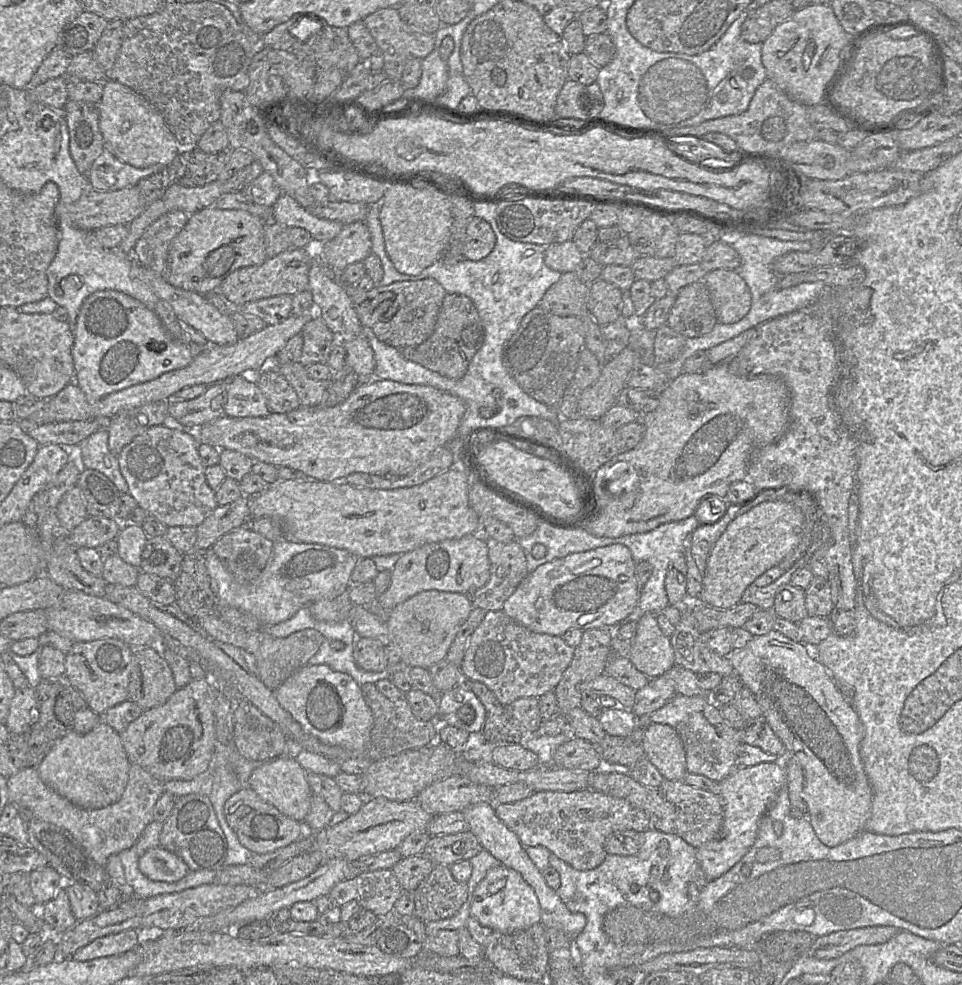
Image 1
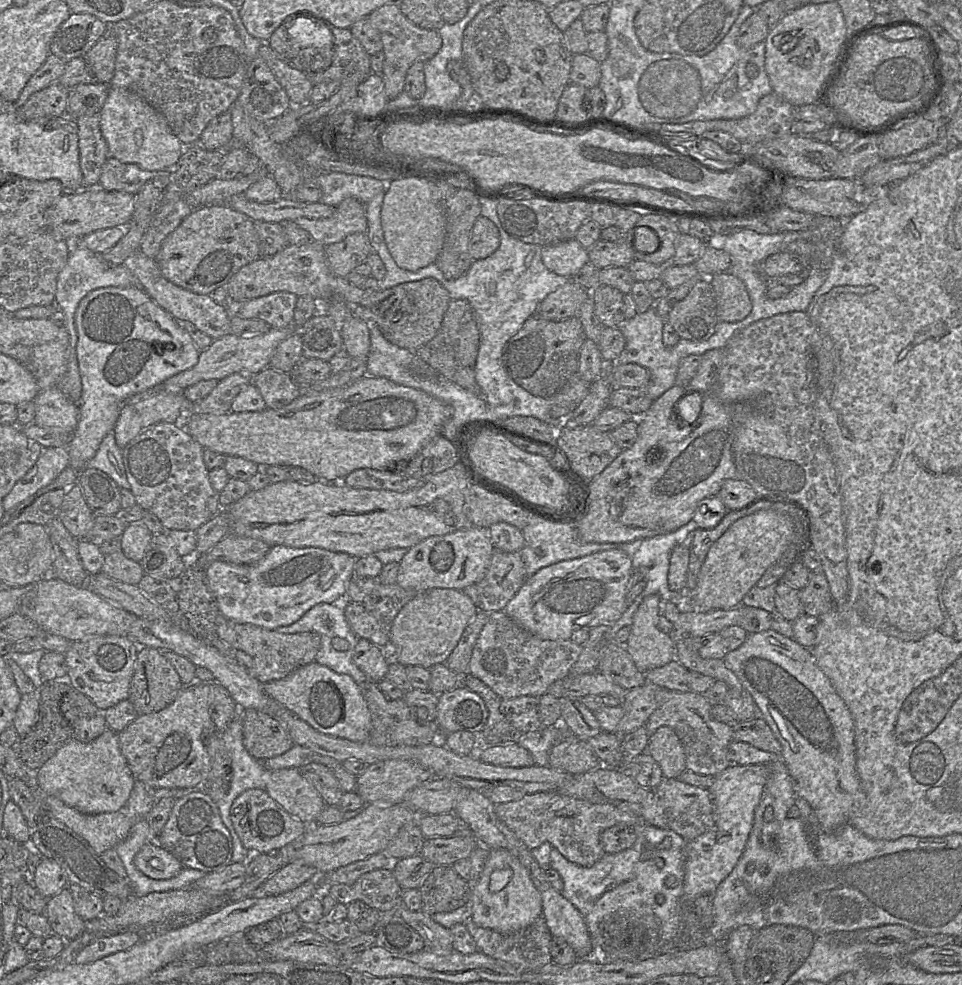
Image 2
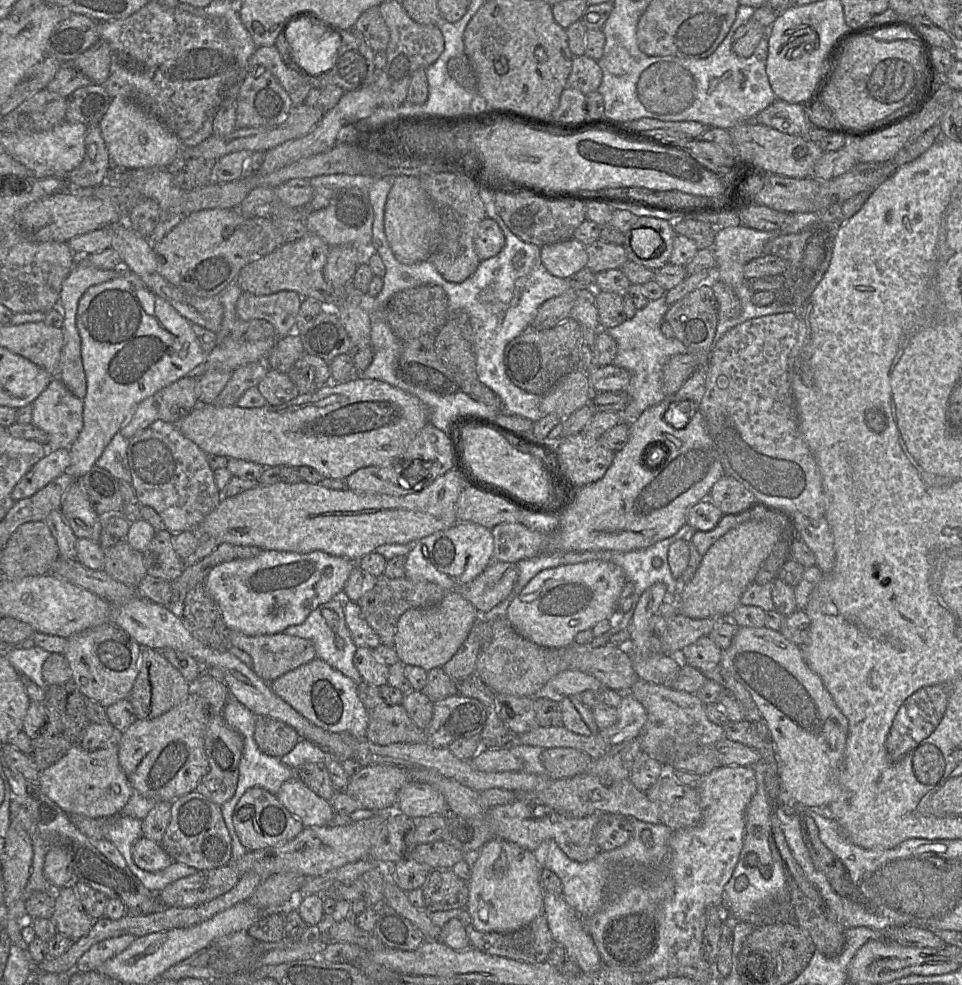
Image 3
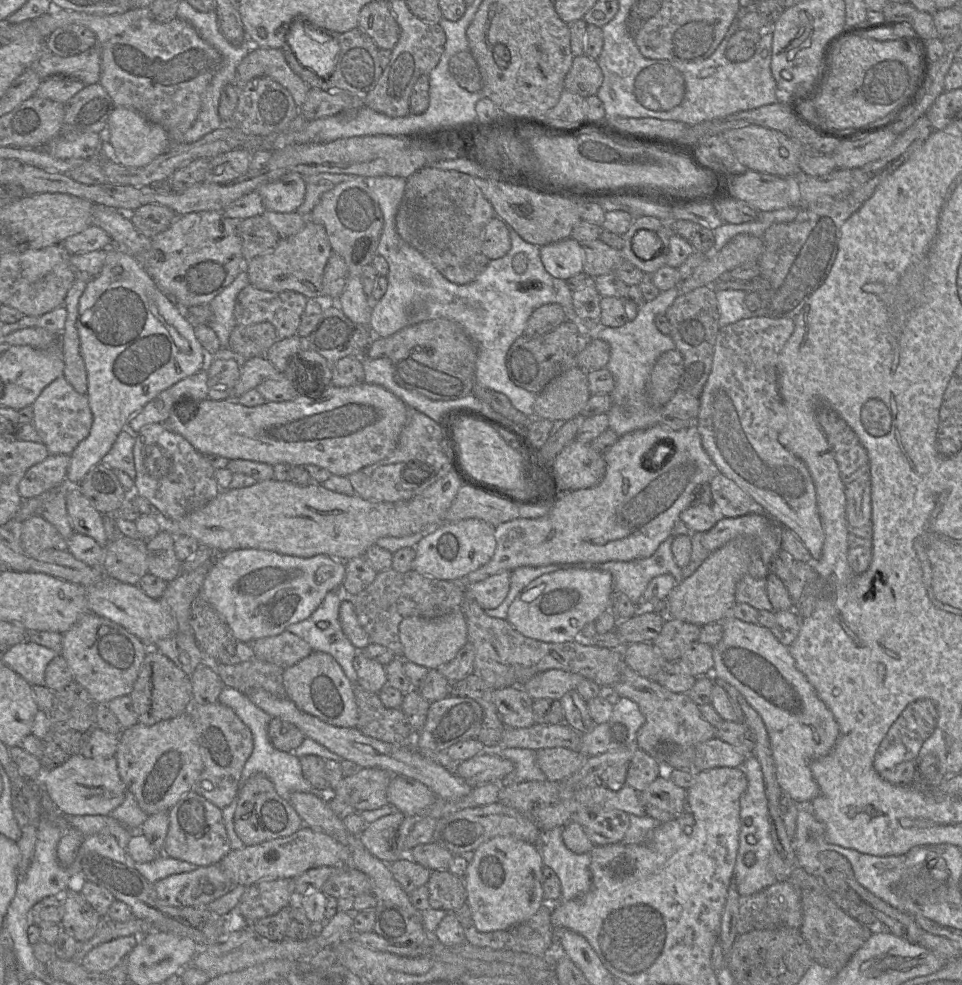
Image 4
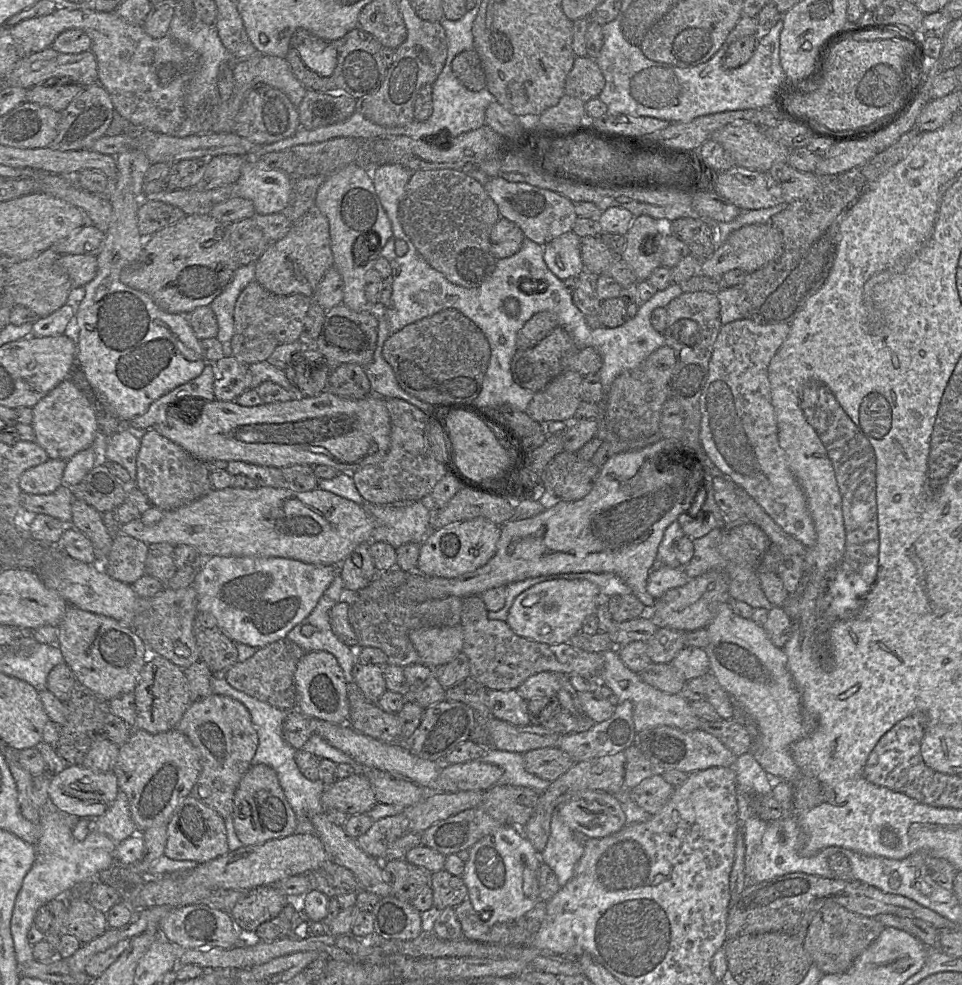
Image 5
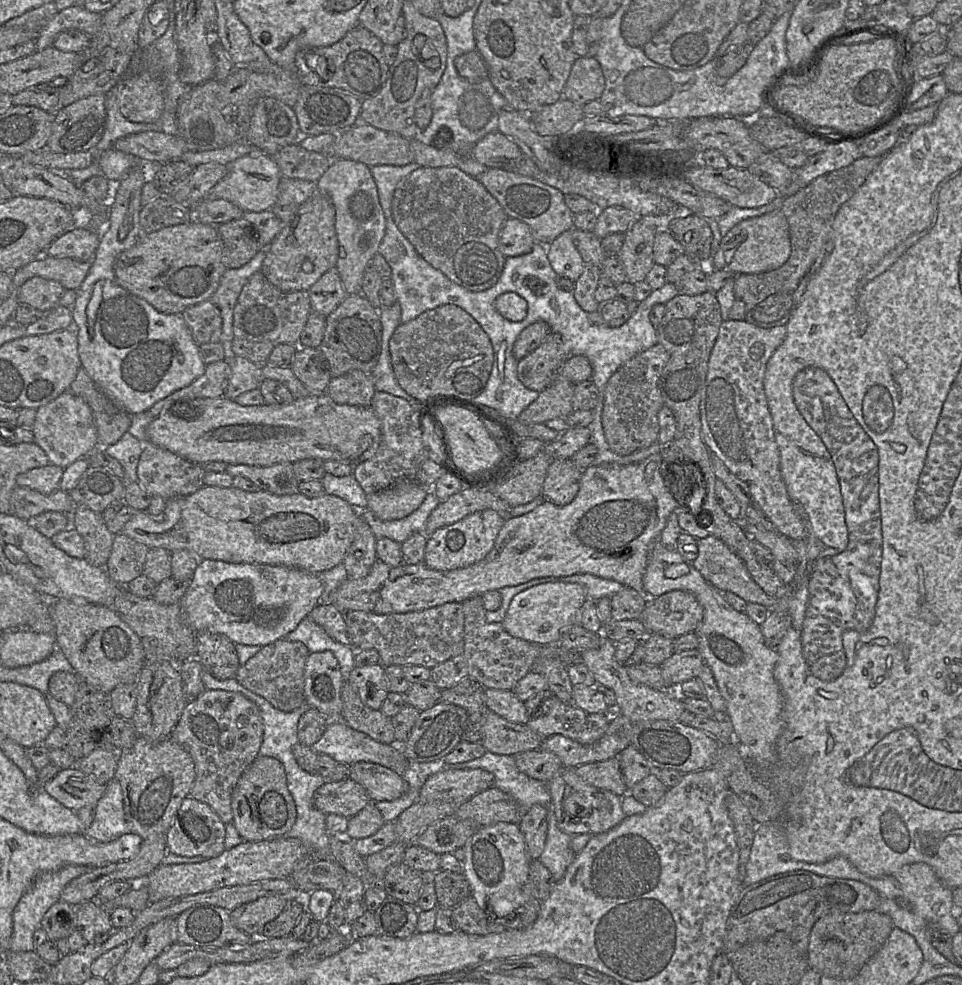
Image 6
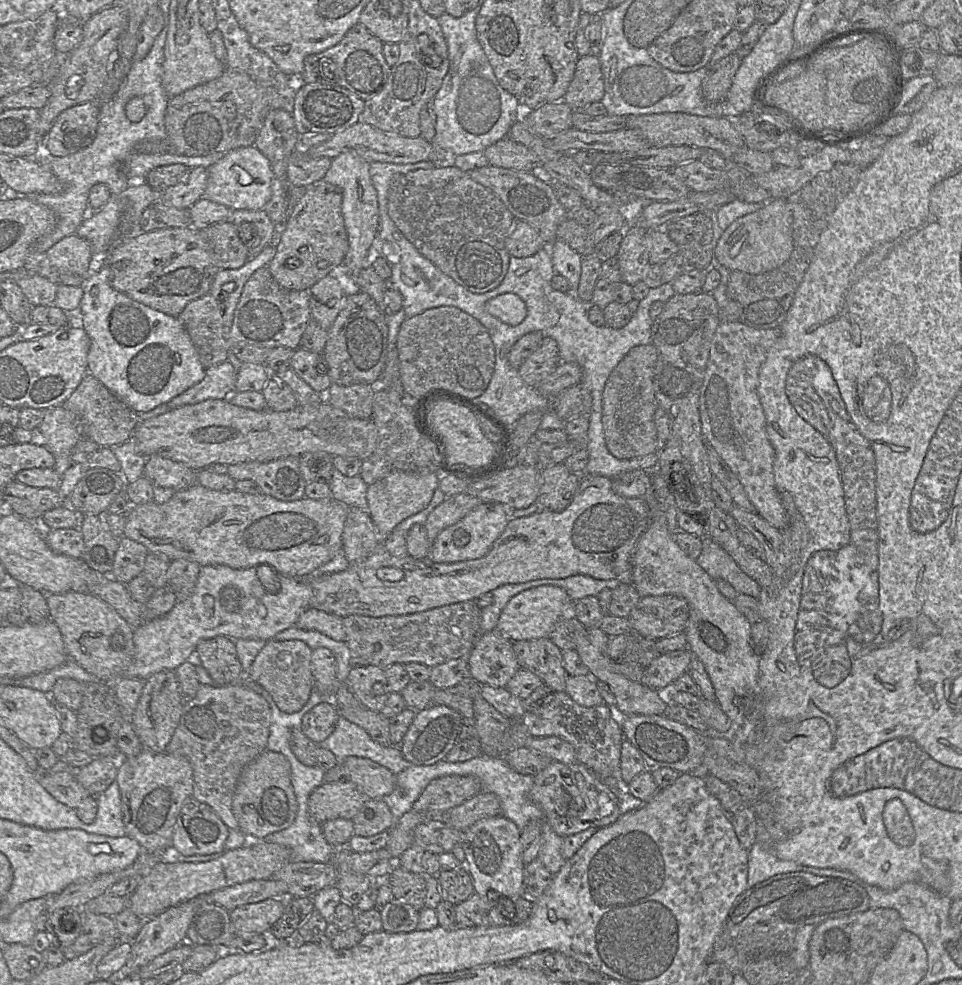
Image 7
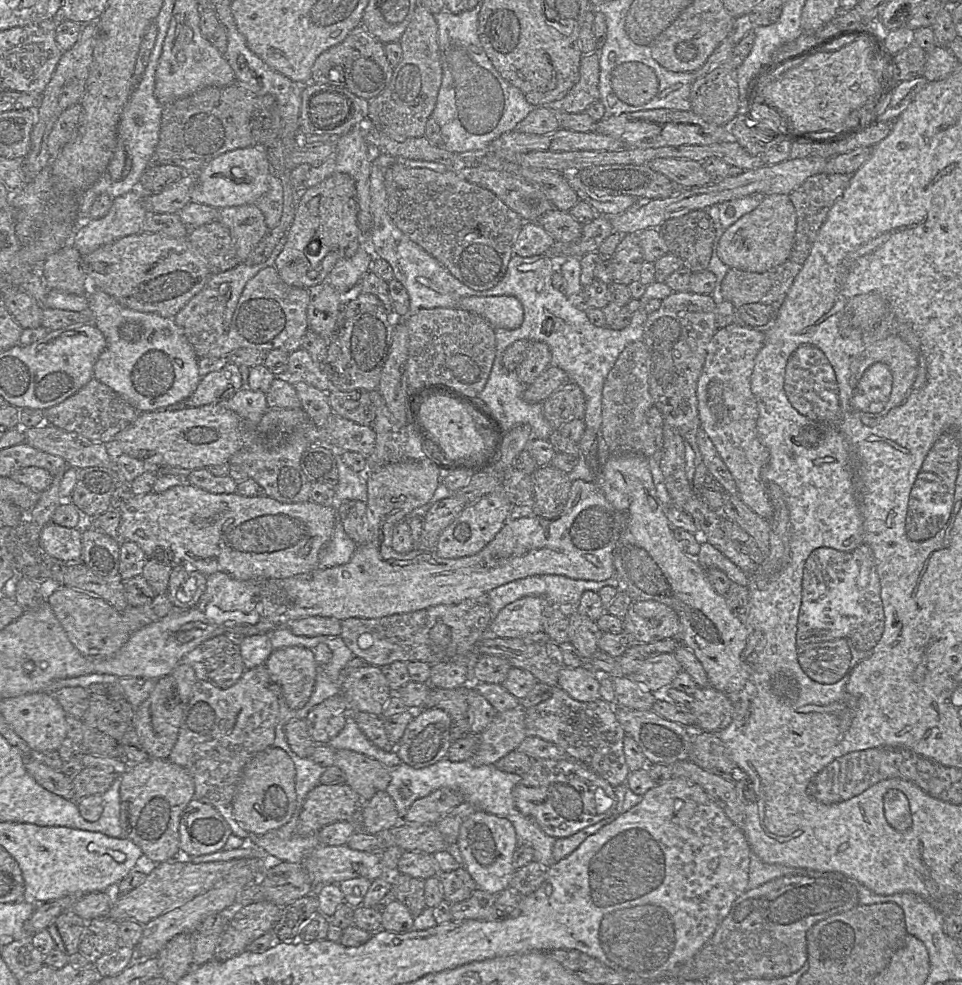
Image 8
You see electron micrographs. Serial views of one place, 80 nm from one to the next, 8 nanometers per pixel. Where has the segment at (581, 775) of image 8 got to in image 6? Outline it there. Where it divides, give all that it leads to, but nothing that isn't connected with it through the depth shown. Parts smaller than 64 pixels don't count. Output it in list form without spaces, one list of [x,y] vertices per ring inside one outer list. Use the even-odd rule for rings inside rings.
[[[562,767],[548,782],[548,787],[558,826],[572,836],[607,832],[626,817],[622,810],[621,797],[609,790],[587,784],[576,774],[575,768]]]

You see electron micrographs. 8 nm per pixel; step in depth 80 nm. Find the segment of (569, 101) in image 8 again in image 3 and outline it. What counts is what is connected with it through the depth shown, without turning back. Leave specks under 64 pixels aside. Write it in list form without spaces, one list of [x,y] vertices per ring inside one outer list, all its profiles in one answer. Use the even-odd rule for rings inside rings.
[[[584,54],[574,57],[567,86],[578,89],[586,95],[597,91],[602,79],[603,71],[598,62]]]

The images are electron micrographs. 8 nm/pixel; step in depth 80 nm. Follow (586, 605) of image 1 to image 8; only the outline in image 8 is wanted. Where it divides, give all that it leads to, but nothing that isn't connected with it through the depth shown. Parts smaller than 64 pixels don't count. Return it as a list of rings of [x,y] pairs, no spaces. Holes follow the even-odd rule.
[[[541,596],[518,599],[498,613],[488,627],[488,633],[499,638],[518,638],[543,631],[544,617],[550,605]]]

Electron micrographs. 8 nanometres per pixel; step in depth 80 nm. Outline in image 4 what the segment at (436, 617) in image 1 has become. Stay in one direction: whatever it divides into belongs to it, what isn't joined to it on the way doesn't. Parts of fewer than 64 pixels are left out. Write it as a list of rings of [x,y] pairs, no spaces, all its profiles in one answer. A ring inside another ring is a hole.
[[[461,609],[433,619],[408,617],[399,625],[399,637],[403,646],[402,659],[428,668],[437,669],[450,662],[458,651],[468,643],[466,618]]]

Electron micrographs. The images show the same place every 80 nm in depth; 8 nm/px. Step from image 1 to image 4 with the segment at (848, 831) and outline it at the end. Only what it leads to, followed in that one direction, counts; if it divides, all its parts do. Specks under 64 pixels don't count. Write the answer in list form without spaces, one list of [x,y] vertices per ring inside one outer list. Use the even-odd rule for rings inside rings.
[[[732,614],[720,622],[723,626],[723,636],[712,647],[712,676],[715,680],[725,681],[735,687],[762,718],[770,740],[777,781],[783,793],[798,803],[811,802],[820,790],[812,776],[810,764],[814,759],[829,754],[839,735],[839,726],[833,713],[819,698],[805,675],[798,670],[789,648],[779,642],[771,629],[758,623],[743,622]]]

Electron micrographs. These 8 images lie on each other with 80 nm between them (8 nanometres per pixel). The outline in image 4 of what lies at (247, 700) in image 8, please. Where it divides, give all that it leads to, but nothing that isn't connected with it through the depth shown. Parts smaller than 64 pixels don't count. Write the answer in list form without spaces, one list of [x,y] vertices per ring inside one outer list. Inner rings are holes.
[[[220,702],[192,705],[189,713],[194,722],[204,763],[204,769],[192,791],[222,810],[238,796],[241,773],[253,751],[252,732],[231,708]]]

